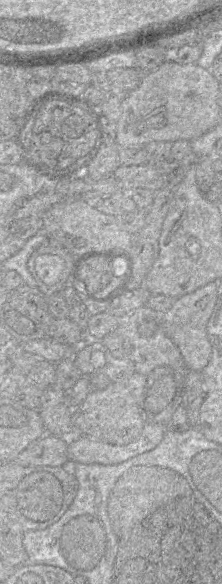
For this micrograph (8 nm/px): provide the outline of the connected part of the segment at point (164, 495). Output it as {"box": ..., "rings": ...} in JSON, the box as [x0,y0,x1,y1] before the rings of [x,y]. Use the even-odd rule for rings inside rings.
{"box":[108,466,193,538],"rings":[[[133,466],[123,473],[115,483],[108,499],[108,515],[115,535],[120,538],[157,508],[169,501],[190,496],[193,491],[178,472],[159,466]]]}

